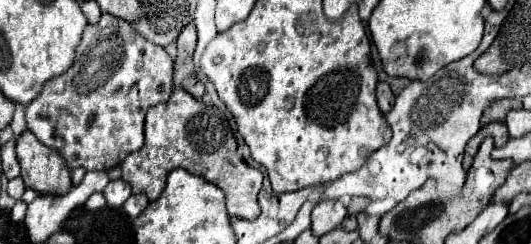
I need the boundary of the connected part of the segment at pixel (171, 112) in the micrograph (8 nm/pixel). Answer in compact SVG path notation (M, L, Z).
M176 88L168 102L148 110L144 136L144 146L138 152L126 156L126 160L120 164L122 180L132 186L132 194L146 194L152 202L164 190L166 176L174 168L184 168L222 188L222 192L226 194L226 210L230 216L254 220L260 214L256 196L262 186L262 174L256 168L250 168L236 154L236 140L232 136L230 124L218 108L210 108L202 100L192 98L186 90Z

